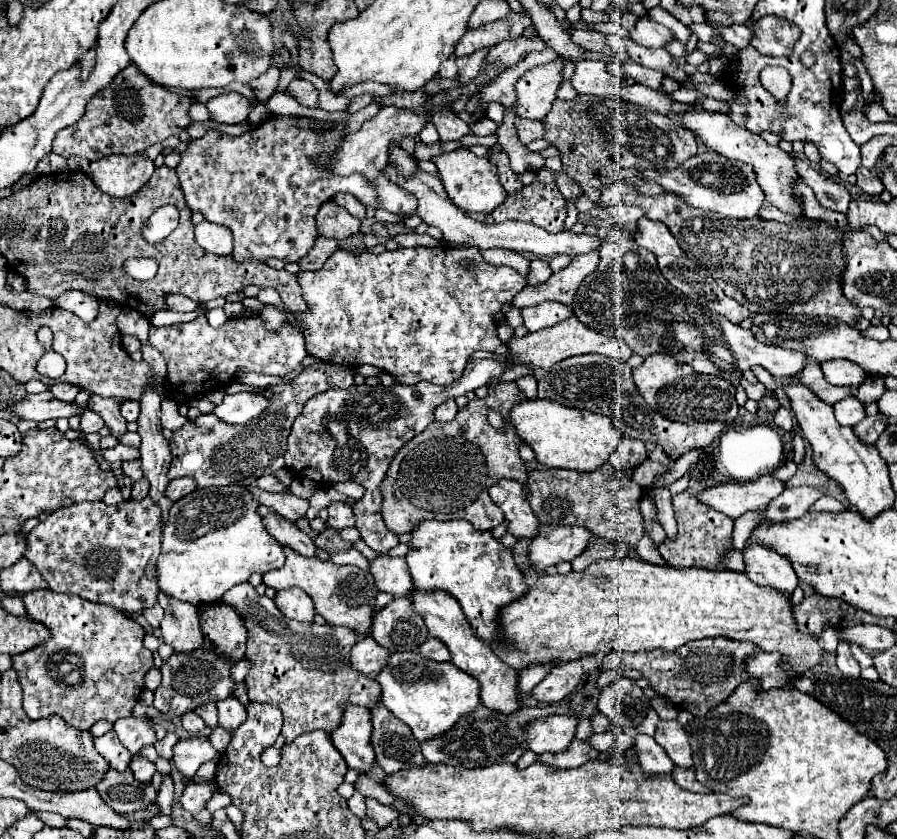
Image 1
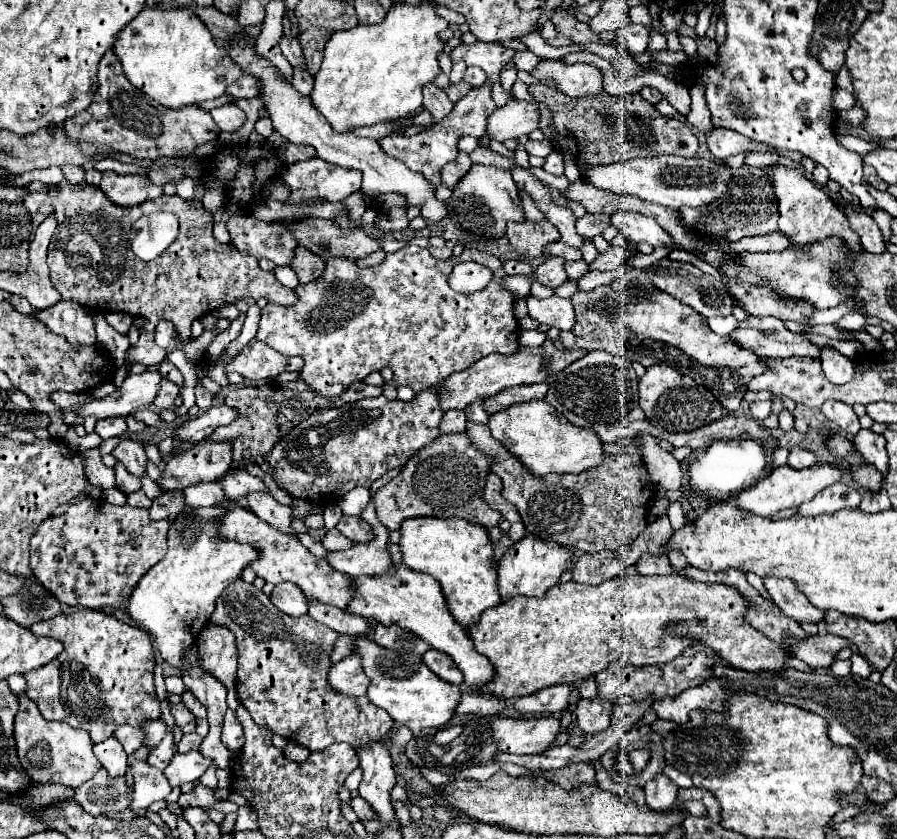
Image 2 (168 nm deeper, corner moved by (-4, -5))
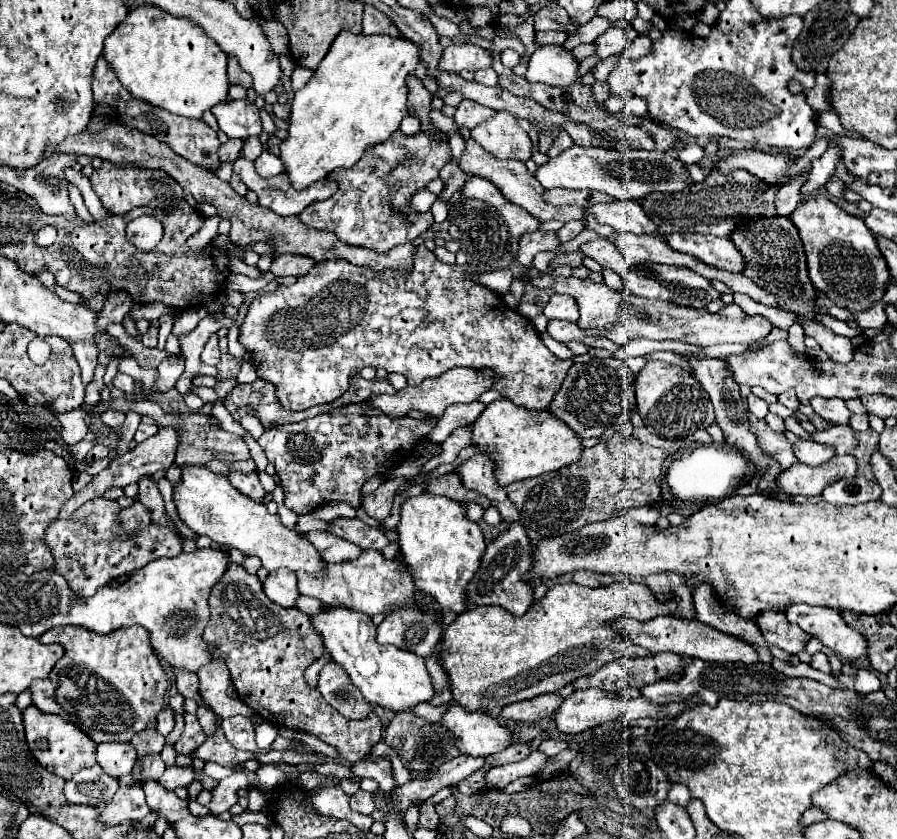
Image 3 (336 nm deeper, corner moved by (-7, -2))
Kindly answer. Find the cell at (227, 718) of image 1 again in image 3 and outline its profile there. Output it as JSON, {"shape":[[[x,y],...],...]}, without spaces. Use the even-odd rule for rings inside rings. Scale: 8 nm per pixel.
{"shape":[[[243,716],[225,718],[221,720],[221,728],[225,732],[225,738],[233,746],[241,750],[249,750],[249,752],[259,752],[259,746],[255,742],[255,728],[249,718],[243,718]]]}

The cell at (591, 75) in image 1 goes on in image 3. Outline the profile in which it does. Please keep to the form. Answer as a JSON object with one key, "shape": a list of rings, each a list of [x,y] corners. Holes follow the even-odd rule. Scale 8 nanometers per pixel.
{"shape":[[[539,46],[529,60],[525,78],[551,86],[569,86],[579,82],[577,60],[563,46]]]}

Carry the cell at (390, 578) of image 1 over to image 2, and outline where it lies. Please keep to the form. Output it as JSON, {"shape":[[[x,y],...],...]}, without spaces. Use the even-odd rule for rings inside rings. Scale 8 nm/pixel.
{"shape":[[[402,468],[393,469],[380,477],[370,485],[370,501],[366,505],[366,509],[362,511],[362,517],[372,525],[374,531],[374,539],[370,543],[362,543],[356,545],[348,551],[330,551],[326,561],[338,569],[340,573],[352,575],[352,577],[360,577],[360,575],[384,575],[390,573],[394,569],[392,557],[390,557],[390,531],[378,521],[376,517],[376,507],[374,507],[374,495],[376,491],[389,483],[394,477],[400,473]]]}

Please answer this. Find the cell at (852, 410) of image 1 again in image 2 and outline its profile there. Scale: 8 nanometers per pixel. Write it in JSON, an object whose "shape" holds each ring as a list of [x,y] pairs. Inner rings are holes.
{"shape":[[[826,401],[826,405],[822,405],[822,413],[834,421],[842,431],[856,435],[860,431],[860,421],[858,415],[854,413],[854,409],[846,403],[840,401]]]}

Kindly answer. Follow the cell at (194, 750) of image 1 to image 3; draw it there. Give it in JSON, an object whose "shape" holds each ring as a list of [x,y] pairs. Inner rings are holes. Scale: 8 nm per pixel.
{"shape":[[[169,766],[159,780],[159,784],[165,790],[175,790],[179,786],[187,788],[191,782],[193,782],[193,768],[181,768],[181,766]]]}

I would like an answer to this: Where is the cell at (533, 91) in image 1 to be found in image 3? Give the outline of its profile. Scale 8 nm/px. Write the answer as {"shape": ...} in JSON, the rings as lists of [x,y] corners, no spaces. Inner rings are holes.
{"shape":[[[497,112],[493,118],[489,118],[489,122],[481,122],[481,126],[475,126],[471,130],[471,138],[501,160],[513,158],[527,162],[533,152],[529,134],[521,130],[521,126],[517,126],[513,114],[505,112]]]}

